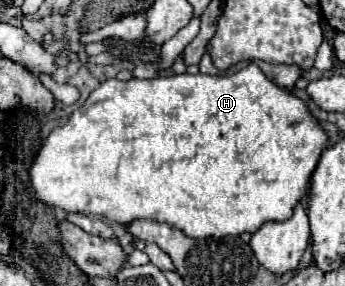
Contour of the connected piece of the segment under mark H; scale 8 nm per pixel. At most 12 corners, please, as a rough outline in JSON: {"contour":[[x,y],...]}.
{"contour":[[256,64],[102,82],[28,176],[190,238],[288,220],[328,146]]}

